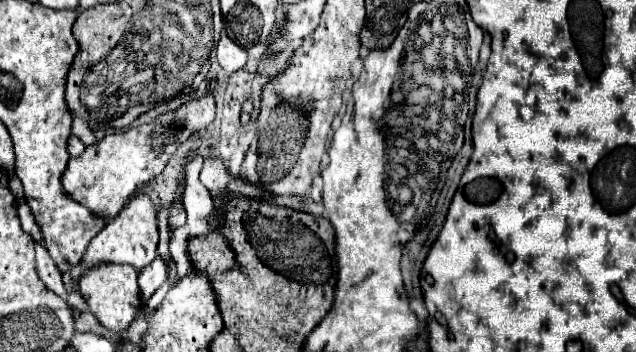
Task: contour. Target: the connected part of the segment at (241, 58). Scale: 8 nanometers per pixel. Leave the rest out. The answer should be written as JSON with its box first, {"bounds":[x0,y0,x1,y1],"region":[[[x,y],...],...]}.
{"bounds":[216,34,248,73],"region":[[[226,34],[220,38],[216,46],[216,58],[218,64],[228,73],[236,72],[245,66],[248,54],[247,51],[232,42]]]}

